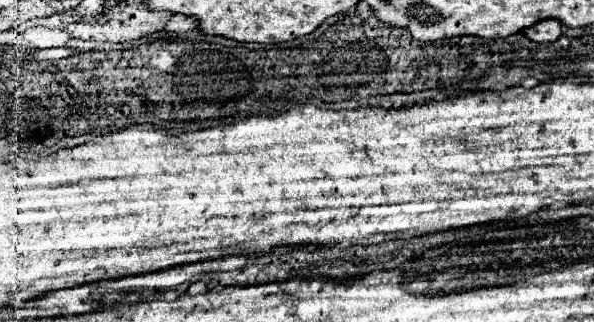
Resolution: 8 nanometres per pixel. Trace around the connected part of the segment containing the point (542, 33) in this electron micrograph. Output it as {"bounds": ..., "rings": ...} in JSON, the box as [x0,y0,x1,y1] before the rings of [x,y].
{"bounds":[525,20,561,42],"rings":[[[557,20],[537,22],[535,26],[525,28],[525,36],[533,42],[555,42],[561,36],[561,22]]]}

